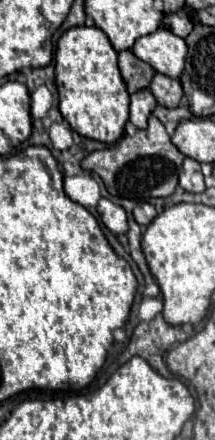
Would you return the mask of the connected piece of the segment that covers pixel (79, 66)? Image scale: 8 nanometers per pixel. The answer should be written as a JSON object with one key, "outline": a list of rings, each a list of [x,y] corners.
{"outline":[[[74,26],[60,36],[56,46],[56,86],[60,96],[58,108],[80,136],[112,144],[124,134],[130,94],[118,68],[118,52],[100,28]]]}

